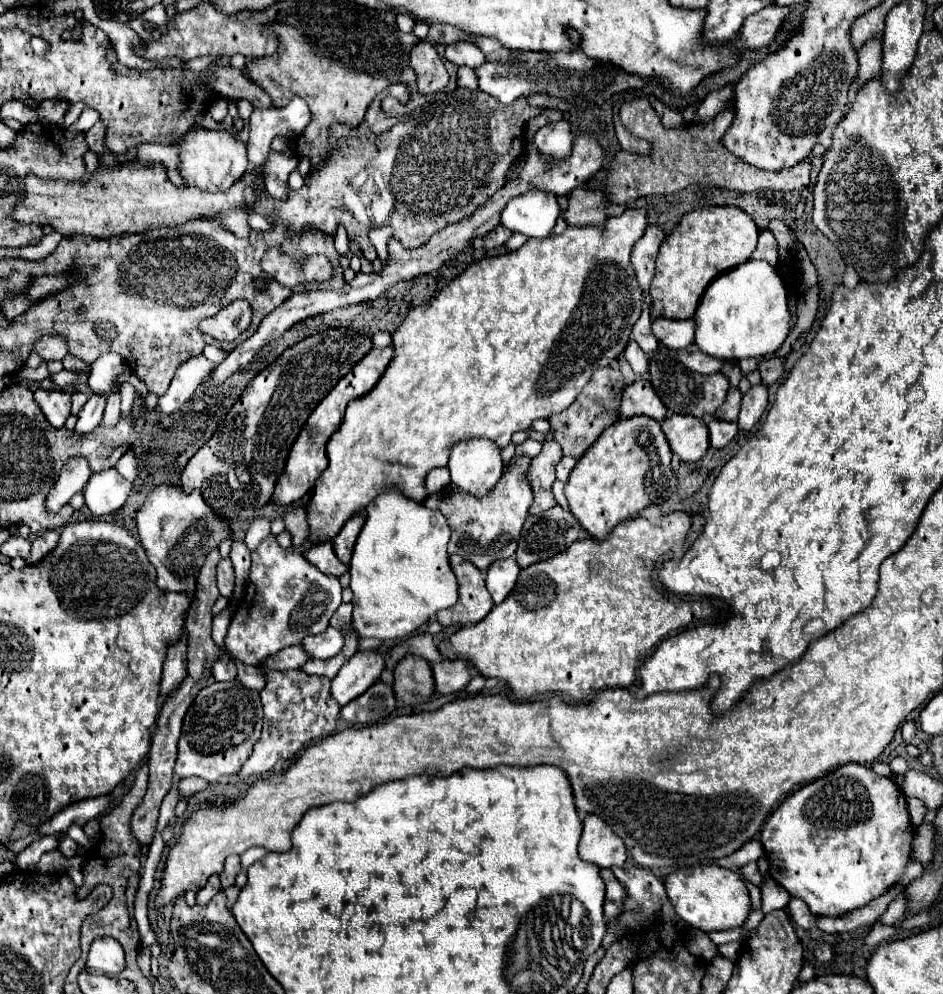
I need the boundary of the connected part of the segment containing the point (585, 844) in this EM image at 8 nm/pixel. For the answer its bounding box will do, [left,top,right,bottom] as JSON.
[579,816,627,868]

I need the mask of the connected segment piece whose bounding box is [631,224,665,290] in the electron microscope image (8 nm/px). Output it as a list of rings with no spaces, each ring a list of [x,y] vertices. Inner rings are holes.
[[[647,226],[645,234],[637,240],[631,252],[631,264],[637,272],[637,282],[643,290],[649,290],[653,272],[655,272],[655,258],[659,252],[659,246],[665,238],[665,232],[661,226]]]

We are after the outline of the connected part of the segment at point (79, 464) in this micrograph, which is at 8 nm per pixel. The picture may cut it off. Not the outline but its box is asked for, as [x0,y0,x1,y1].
[47,458,91,512]

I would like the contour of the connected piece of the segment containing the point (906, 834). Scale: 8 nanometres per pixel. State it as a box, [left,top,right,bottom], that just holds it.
[759,764,915,916]

